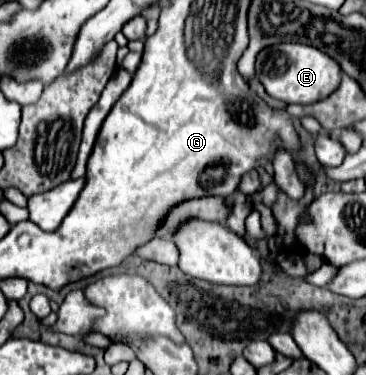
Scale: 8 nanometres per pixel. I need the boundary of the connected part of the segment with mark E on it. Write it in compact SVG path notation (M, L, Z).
M280 42L260 50L256 56L256 78L262 82L266 92L286 104L314 104L330 96L340 84L340 66L330 56L322 54L314 46Z

